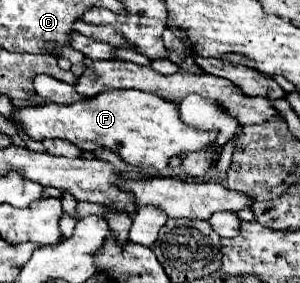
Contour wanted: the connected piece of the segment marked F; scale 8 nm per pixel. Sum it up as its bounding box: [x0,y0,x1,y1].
[16,91,216,171]

